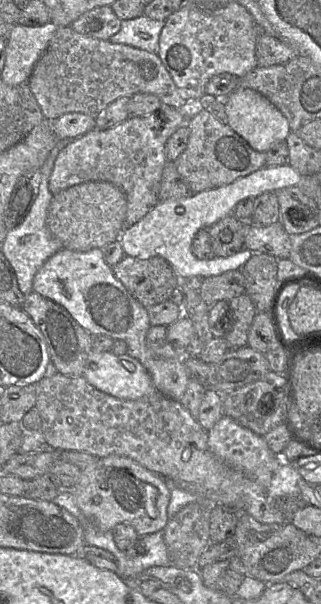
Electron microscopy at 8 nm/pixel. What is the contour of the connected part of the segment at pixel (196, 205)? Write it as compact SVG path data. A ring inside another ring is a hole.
M289 164L265 166L234 182L202 191L179 199L161 200L150 212L130 227L125 227L118 240L124 254L140 259L153 256L164 258L175 270L181 281L192 276L209 277L220 275L229 270L241 270L250 259L252 252L244 250L227 258L200 260L191 251L191 243L197 231L231 214L238 202L246 198L257 198L265 192L276 192L285 187L300 184L302 176Z

